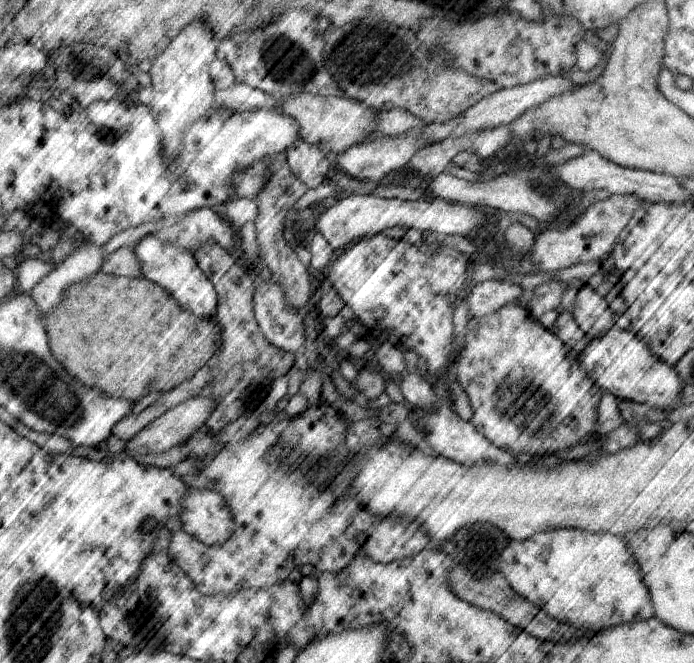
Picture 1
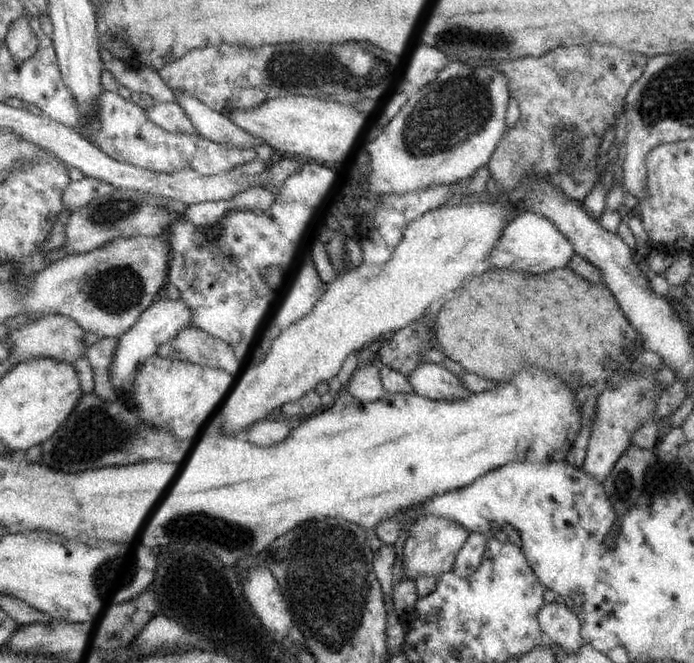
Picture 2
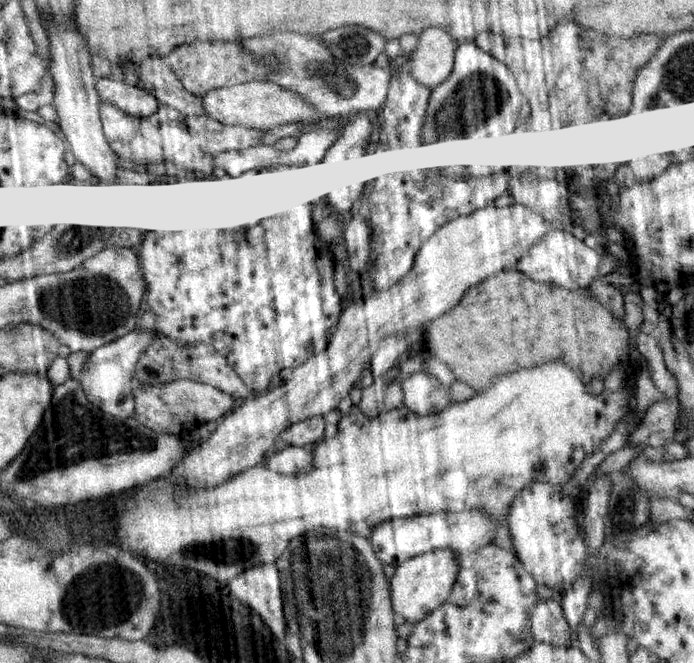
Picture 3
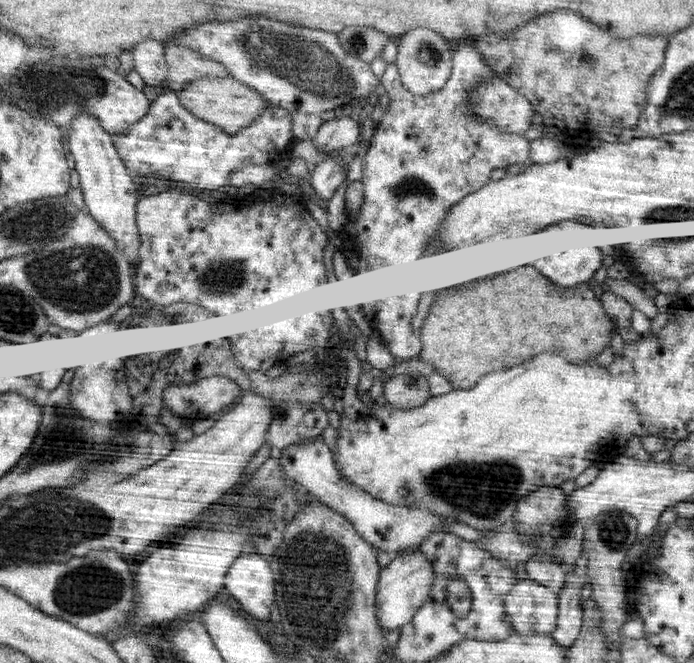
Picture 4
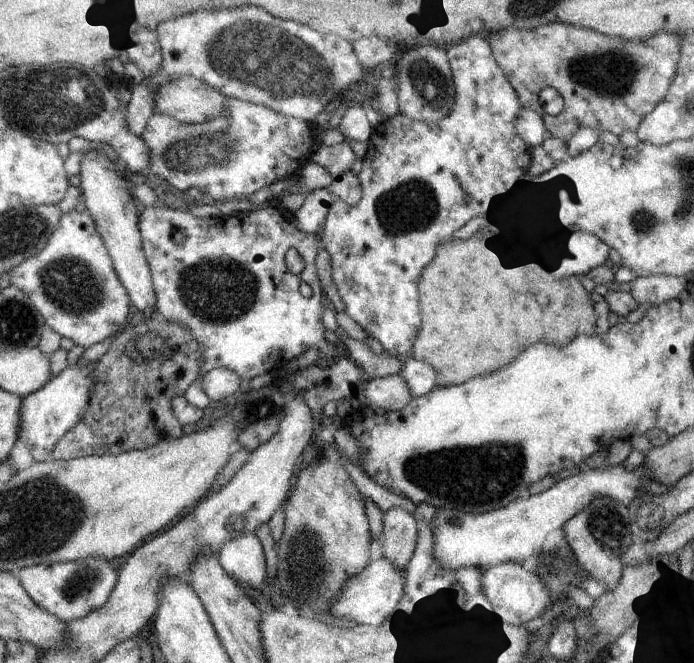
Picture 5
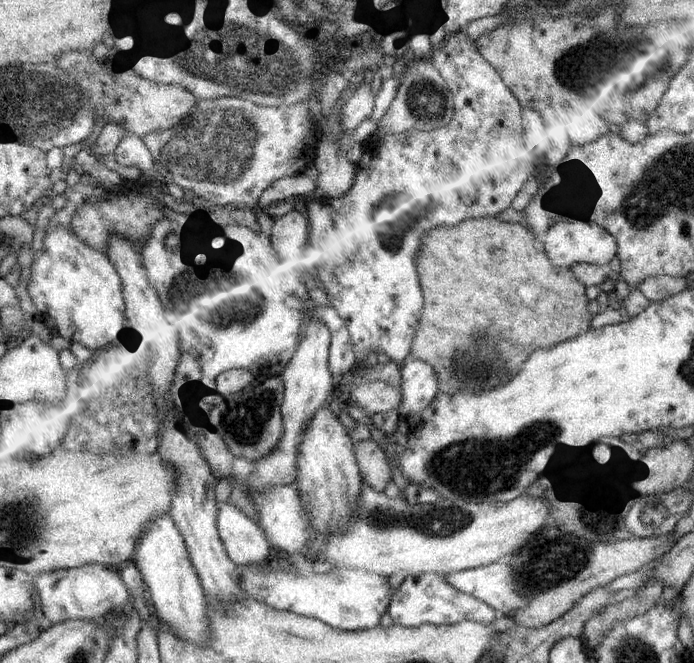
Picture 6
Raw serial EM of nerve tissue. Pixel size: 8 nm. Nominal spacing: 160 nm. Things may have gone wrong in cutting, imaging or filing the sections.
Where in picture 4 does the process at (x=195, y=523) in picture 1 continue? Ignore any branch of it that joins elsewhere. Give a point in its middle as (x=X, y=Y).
(x=403, y=587)

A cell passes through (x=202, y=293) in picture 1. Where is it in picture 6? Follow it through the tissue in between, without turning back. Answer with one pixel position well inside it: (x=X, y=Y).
(x=567, y=242)

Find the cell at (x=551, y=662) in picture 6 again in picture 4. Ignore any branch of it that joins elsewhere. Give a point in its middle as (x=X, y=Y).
(x=568, y=626)

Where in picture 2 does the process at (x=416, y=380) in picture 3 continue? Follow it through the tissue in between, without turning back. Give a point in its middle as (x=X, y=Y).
(x=429, y=380)

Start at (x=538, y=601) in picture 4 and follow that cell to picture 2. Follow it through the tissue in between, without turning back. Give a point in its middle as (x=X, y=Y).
(x=560, y=626)

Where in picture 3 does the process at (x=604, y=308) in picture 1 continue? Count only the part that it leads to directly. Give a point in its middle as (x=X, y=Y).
(x=24, y=348)

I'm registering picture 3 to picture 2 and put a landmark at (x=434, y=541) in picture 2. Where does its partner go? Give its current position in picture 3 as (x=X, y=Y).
(x=446, y=564)

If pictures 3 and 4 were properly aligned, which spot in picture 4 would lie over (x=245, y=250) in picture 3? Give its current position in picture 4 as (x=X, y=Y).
(x=242, y=215)

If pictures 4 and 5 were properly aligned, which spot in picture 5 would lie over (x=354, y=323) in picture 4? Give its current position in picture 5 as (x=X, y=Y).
(x=353, y=312)

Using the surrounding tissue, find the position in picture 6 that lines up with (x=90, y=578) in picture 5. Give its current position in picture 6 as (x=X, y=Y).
(x=96, y=574)

